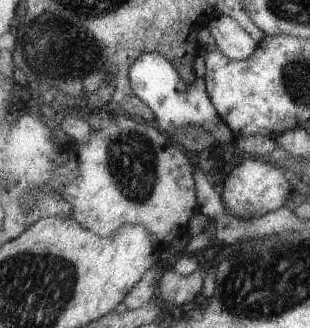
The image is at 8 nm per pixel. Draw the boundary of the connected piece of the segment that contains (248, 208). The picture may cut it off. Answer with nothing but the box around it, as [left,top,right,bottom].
[219,157,293,220]

